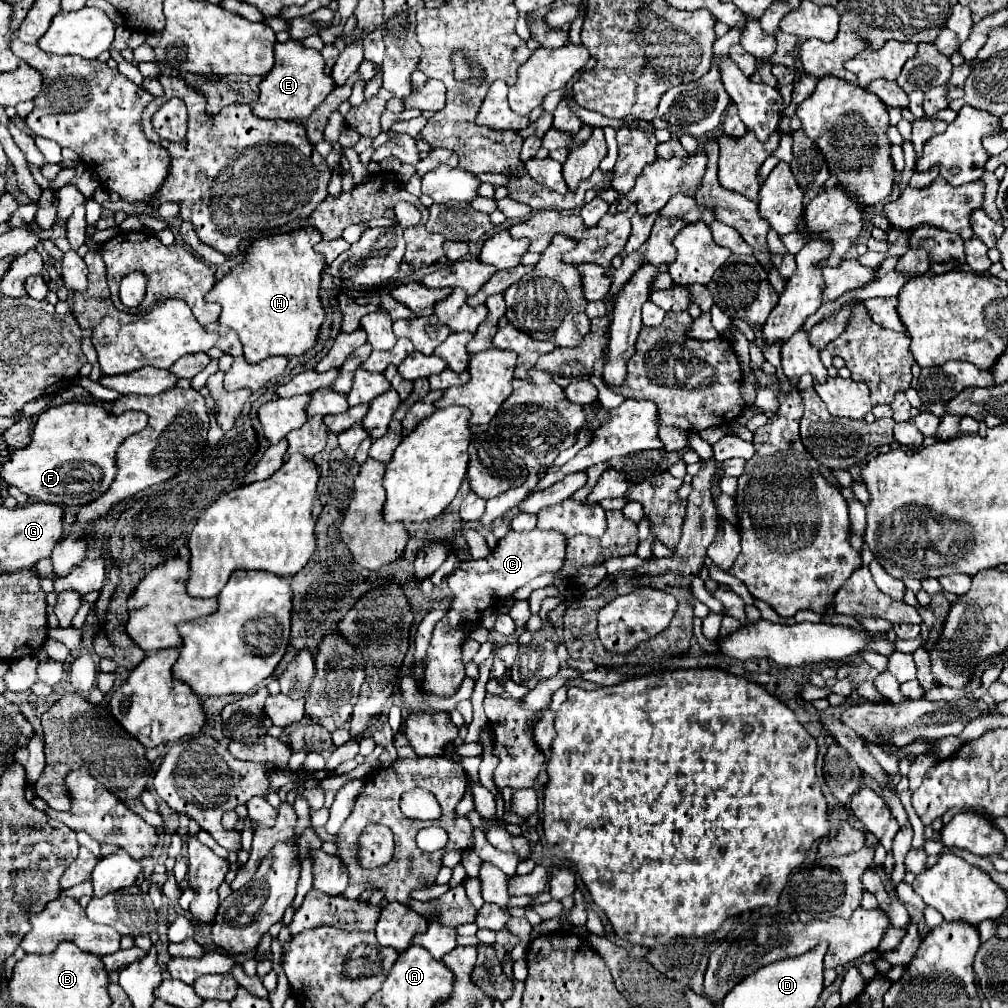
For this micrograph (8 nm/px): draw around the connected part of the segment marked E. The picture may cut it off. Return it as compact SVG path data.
M286 41L274 45L276 63L260 83L260 97L252 105L254 115L262 119L300 121L306 119L334 89L334 79L324 73L324 59L320 51L306 49L300 41Z

